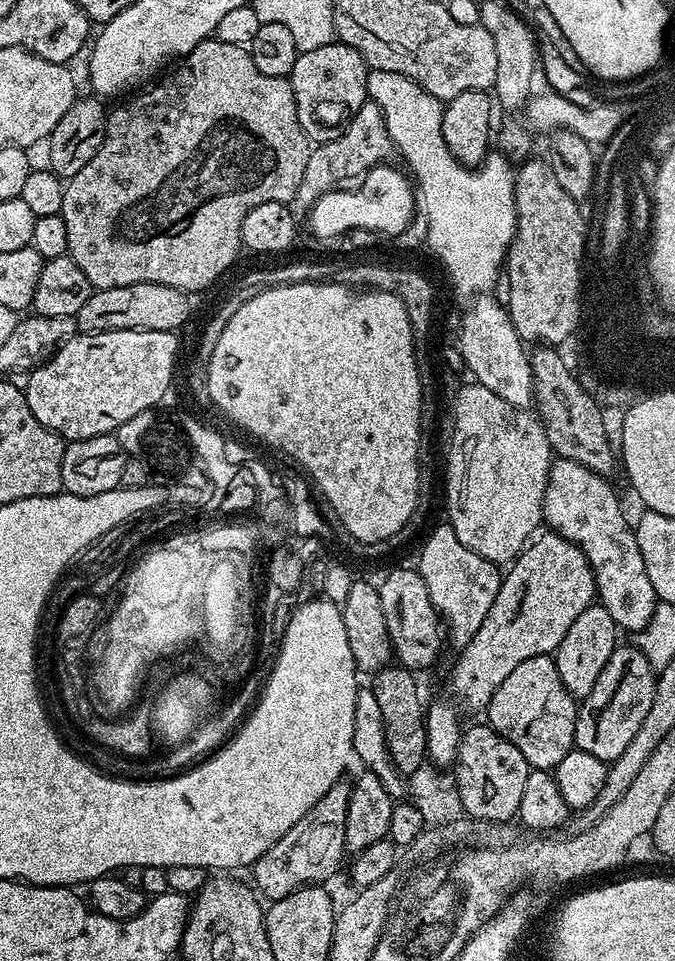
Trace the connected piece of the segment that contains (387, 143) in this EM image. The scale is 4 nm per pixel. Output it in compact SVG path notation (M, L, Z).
M366 102L358 110L358 114L354 114L354 118L349 124L345 124L340 135L334 137L333 140L323 141L319 146L313 147L308 153L308 161L306 162L306 174L302 174L302 182L298 182L298 194L294 194L292 203L292 217L297 222L304 222L309 219L309 213L313 206L318 202L320 196L330 191L346 191L353 187L352 172L363 174L369 172L372 168L383 165L384 160L388 156L388 151L393 151L394 145L386 131L386 122L384 115L380 113L380 107L371 102Z

